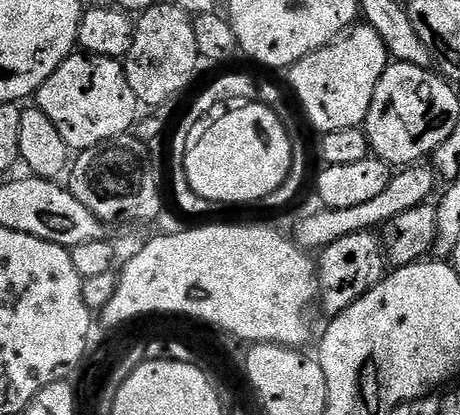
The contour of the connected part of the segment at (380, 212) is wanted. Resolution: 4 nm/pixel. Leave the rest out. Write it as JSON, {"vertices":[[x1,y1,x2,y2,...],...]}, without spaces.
{"vertices":[[409,165,397,170,385,191,378,193,378,197,371,201,365,201,363,205,353,205,351,209,319,209,313,215,306,216,294,232,296,243,305,249,323,249,334,241,342,241,342,237,350,237,350,233,383,228,385,223,398,217,398,213,406,213,406,209,414,209,429,202,433,198,432,190,438,184,438,179,431,166,424,166,428,165]]}

